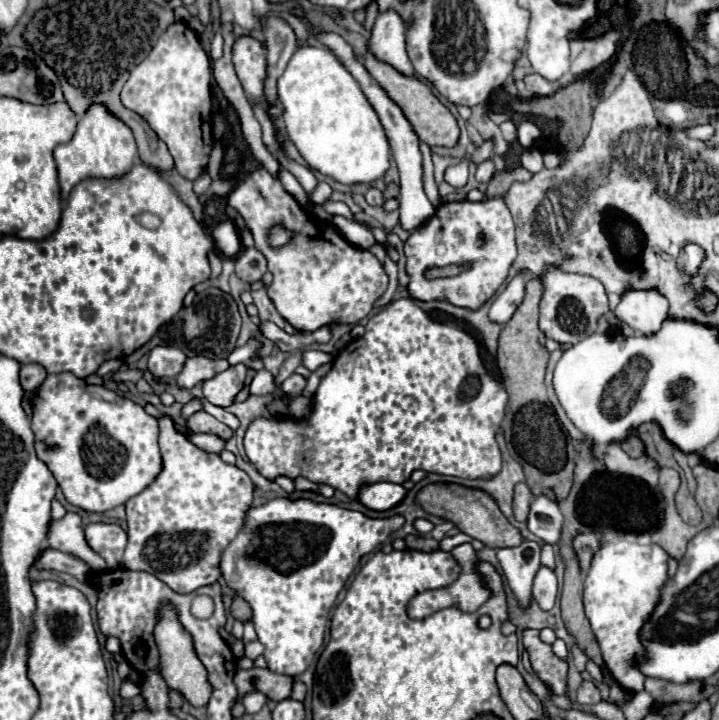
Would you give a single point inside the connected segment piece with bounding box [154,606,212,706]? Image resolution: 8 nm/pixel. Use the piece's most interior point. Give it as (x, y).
(183, 672)

